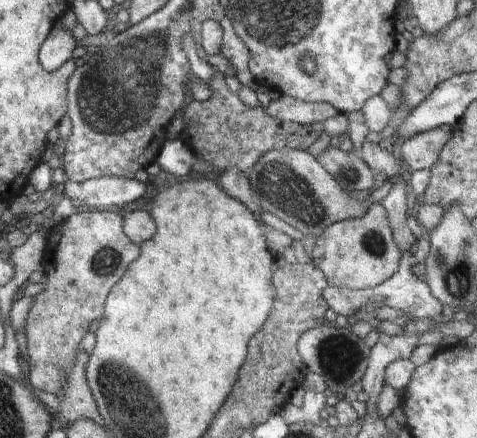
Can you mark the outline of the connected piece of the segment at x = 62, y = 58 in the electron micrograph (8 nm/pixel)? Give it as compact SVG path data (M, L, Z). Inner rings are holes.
M72 7L67 10L64 18L53 28L48 40L41 46L40 63L50 72L61 69L72 60L76 46L76 38L72 34L72 28L78 24Z

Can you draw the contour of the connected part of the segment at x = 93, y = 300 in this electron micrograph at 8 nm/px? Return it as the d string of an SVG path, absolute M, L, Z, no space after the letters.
M84 210L72 214L47 234L46 259L42 264L46 283L43 284L42 292L33 297L34 305L28 312L23 329L27 342L26 358L30 367L30 375L26 380L41 395L52 393L59 397L62 394L66 372L77 361L76 352L80 352L80 346L76 344L80 344L80 338L88 330L90 322L100 320L104 312L104 302L107 301L106 296L109 296L117 282L125 276L126 270L140 256L140 248L128 240L128 235L122 230L122 226L125 226L122 222L125 222L122 216L114 212Z

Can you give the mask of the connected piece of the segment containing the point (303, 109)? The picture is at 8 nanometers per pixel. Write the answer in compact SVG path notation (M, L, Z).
M285 94L278 99L271 99L270 104L263 109L270 118L301 125L321 123L338 113L328 103L302 101Z

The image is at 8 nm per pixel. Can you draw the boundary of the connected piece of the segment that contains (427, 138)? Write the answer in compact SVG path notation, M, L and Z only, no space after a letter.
M438 126L405 138L401 146L402 161L408 171L430 169L439 158L440 151L452 136L453 128Z

